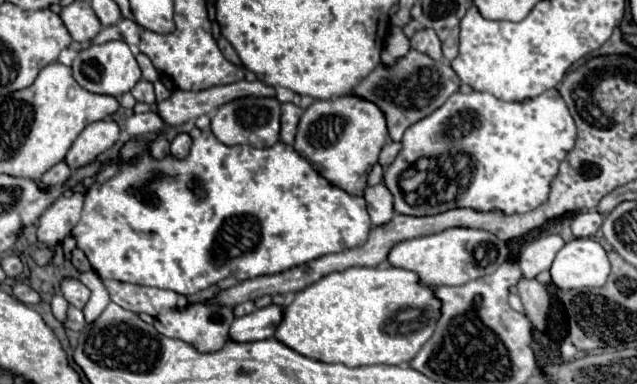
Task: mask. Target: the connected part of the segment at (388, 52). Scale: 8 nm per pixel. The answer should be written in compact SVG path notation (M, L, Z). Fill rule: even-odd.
M391 26L387 42L385 42L385 48L381 52L381 64L387 66L387 68L391 68L409 50L411 50L411 44L409 44L409 38L405 36L405 32L399 26Z

